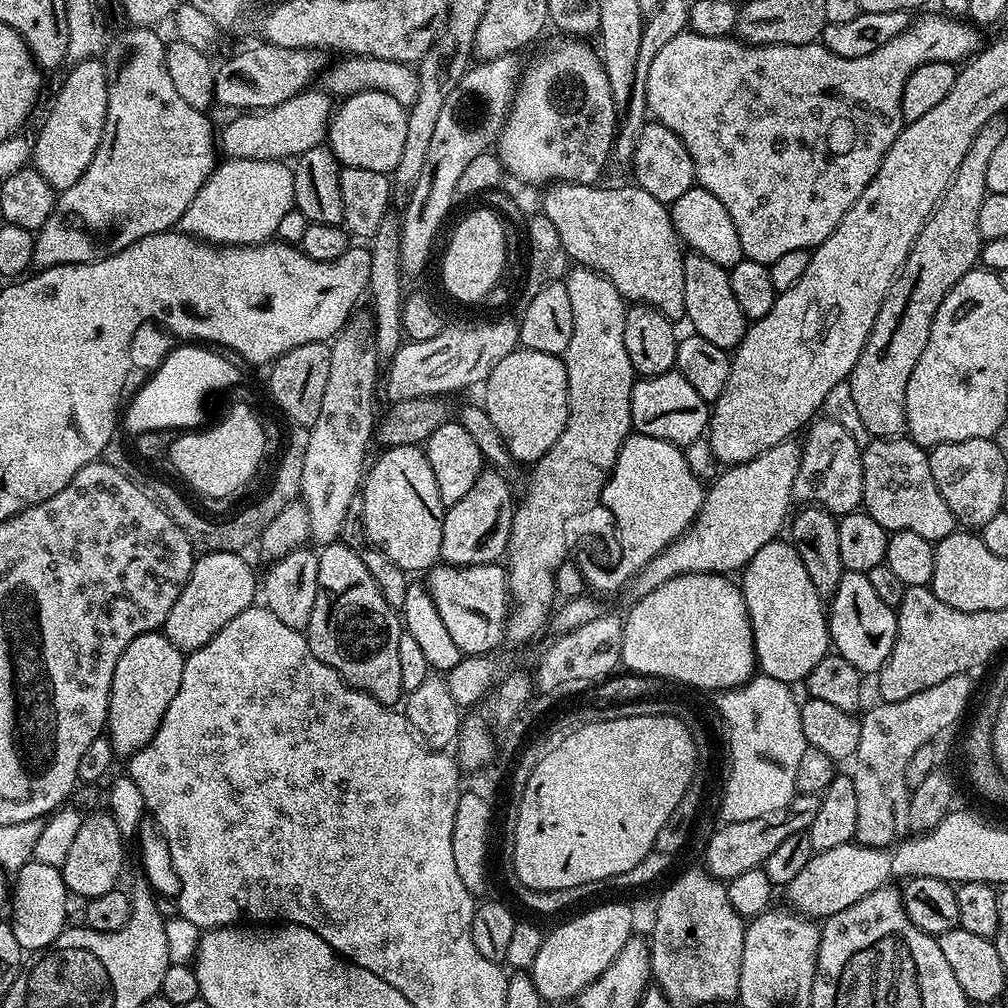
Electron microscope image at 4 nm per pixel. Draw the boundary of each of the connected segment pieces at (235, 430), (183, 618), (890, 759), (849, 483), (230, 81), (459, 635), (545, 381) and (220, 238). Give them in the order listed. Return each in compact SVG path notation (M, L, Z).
M248 404L234 405L233 408L230 409L229 412L217 422L217 424L212 424L209 428L206 427L207 426L201 427L199 430L188 430L183 434L177 435L176 441L172 443L170 450L168 451L168 455L166 457L167 463L172 463L173 470L176 471L177 474L180 475L181 478L184 479L194 491L201 492L204 496L232 496L239 490L240 487L243 486L244 483L247 482L248 479L251 478L252 475L255 474L256 471L259 470L260 463L264 460L264 428L260 425L259 418L252 413L252 408Z
M205 552L193 563L190 578L162 629L180 652L187 654L206 646L226 622L234 622L238 614L253 607L252 599L258 596L258 576L252 573L244 558L239 552Z
M968 674L951 676L902 702L876 702L876 705L859 717L860 737L854 757L856 769L850 772L854 791L858 797L858 826L855 843L871 848L892 848L909 835L910 798L906 782L906 766L914 758L918 746L933 743L939 732L947 730L960 720L972 696L972 679Z
M817 419L807 429L808 437L802 440L798 478L794 478L792 499L800 506L824 508L837 518L849 516L864 503L860 461L862 448L854 442L854 438L850 438L850 434L846 434L846 430L842 430L837 420L823 419Z
M259 42L253 48L236 52L224 65L216 68L214 100L217 105L232 110L273 108L291 96L305 91L329 67L329 53L318 48L282 48Z
M503 563L459 569L436 566L427 573L426 587L434 598L434 606L438 606L438 615L442 617L450 638L454 638L461 654L483 656L495 653L500 639L505 639L510 611L508 574Z
M517 347L494 366L482 391L482 407L490 422L494 422L494 430L502 434L502 442L513 461L520 463L521 460L525 466L531 466L546 455L554 442L558 442L568 417L568 379L561 357Z
M209 182L194 194L194 202L186 206L178 228L190 238L205 241L215 246L239 246L242 244L262 244L273 239L280 228L280 223L294 208L294 186L284 184L216 184Z

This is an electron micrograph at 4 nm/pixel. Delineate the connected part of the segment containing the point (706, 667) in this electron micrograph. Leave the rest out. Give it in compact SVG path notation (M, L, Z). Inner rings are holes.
M714 572L682 574L678 578L670 578L670 582L662 582L658 590L650 590L650 594L639 597L624 620L620 655L623 667L641 676L655 676L665 681L677 680L692 688L727 690L747 684L758 668L752 623L743 591L728 580L731 579L727 575Z

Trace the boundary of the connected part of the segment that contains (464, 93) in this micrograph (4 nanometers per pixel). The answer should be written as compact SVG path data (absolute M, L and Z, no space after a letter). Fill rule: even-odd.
M511 54L477 63L477 68L476 65L469 67L442 105L438 126L434 126L434 135L426 150L426 163L407 193L404 221L400 220L398 224L400 271L405 277L416 276L427 266L432 256L432 243L440 232L440 223L452 208L452 200L457 199L458 178L462 178L467 164L478 158L478 154L489 151L500 139L522 75L519 58L519 55Z

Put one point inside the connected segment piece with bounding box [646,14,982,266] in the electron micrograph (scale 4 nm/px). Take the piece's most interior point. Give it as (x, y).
(786, 136)

